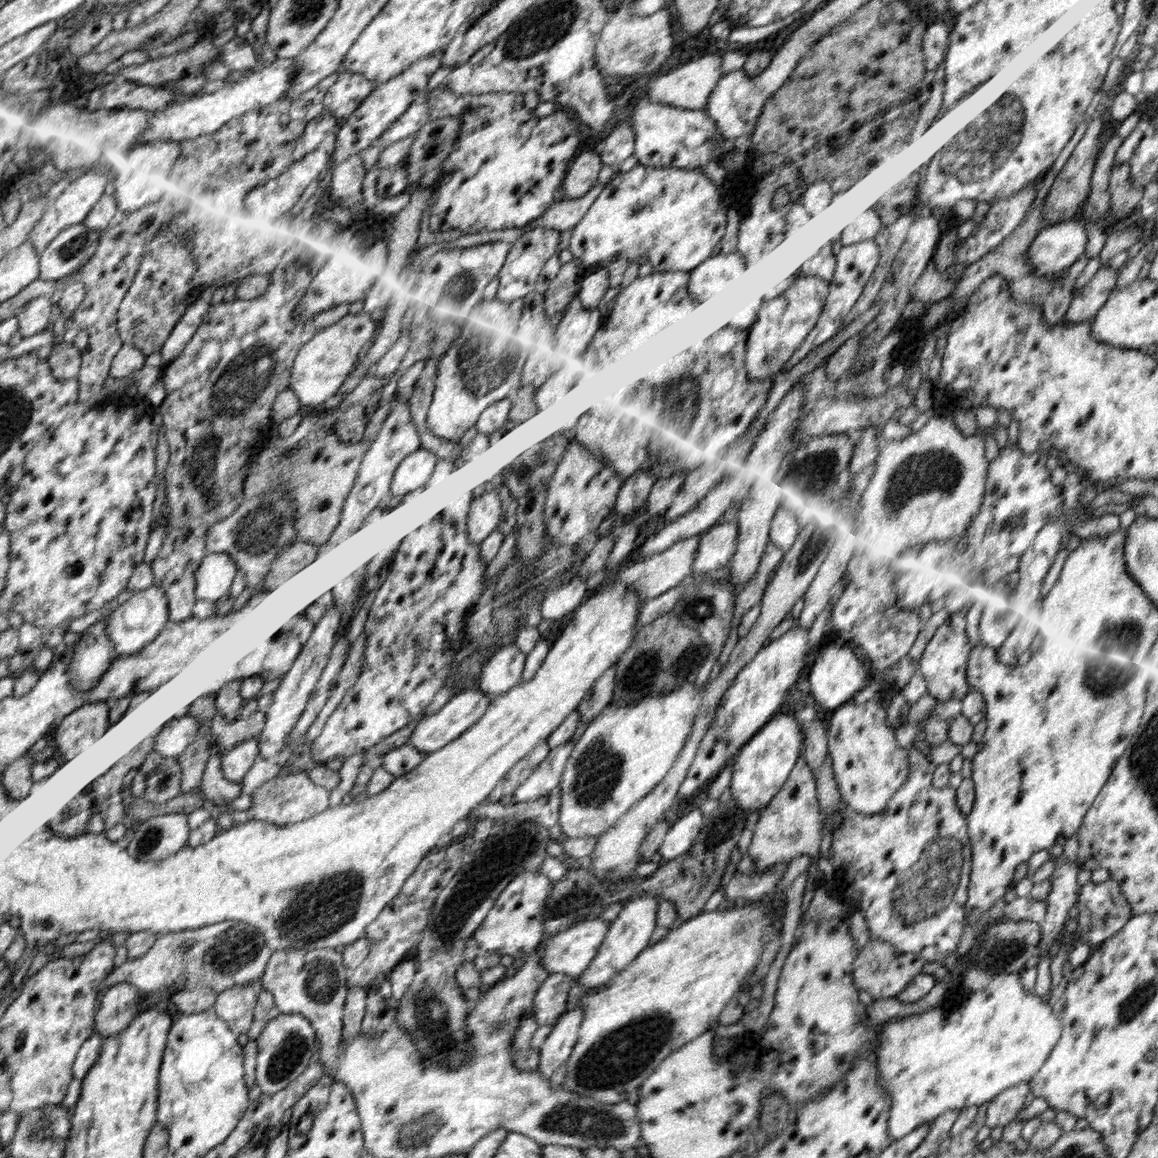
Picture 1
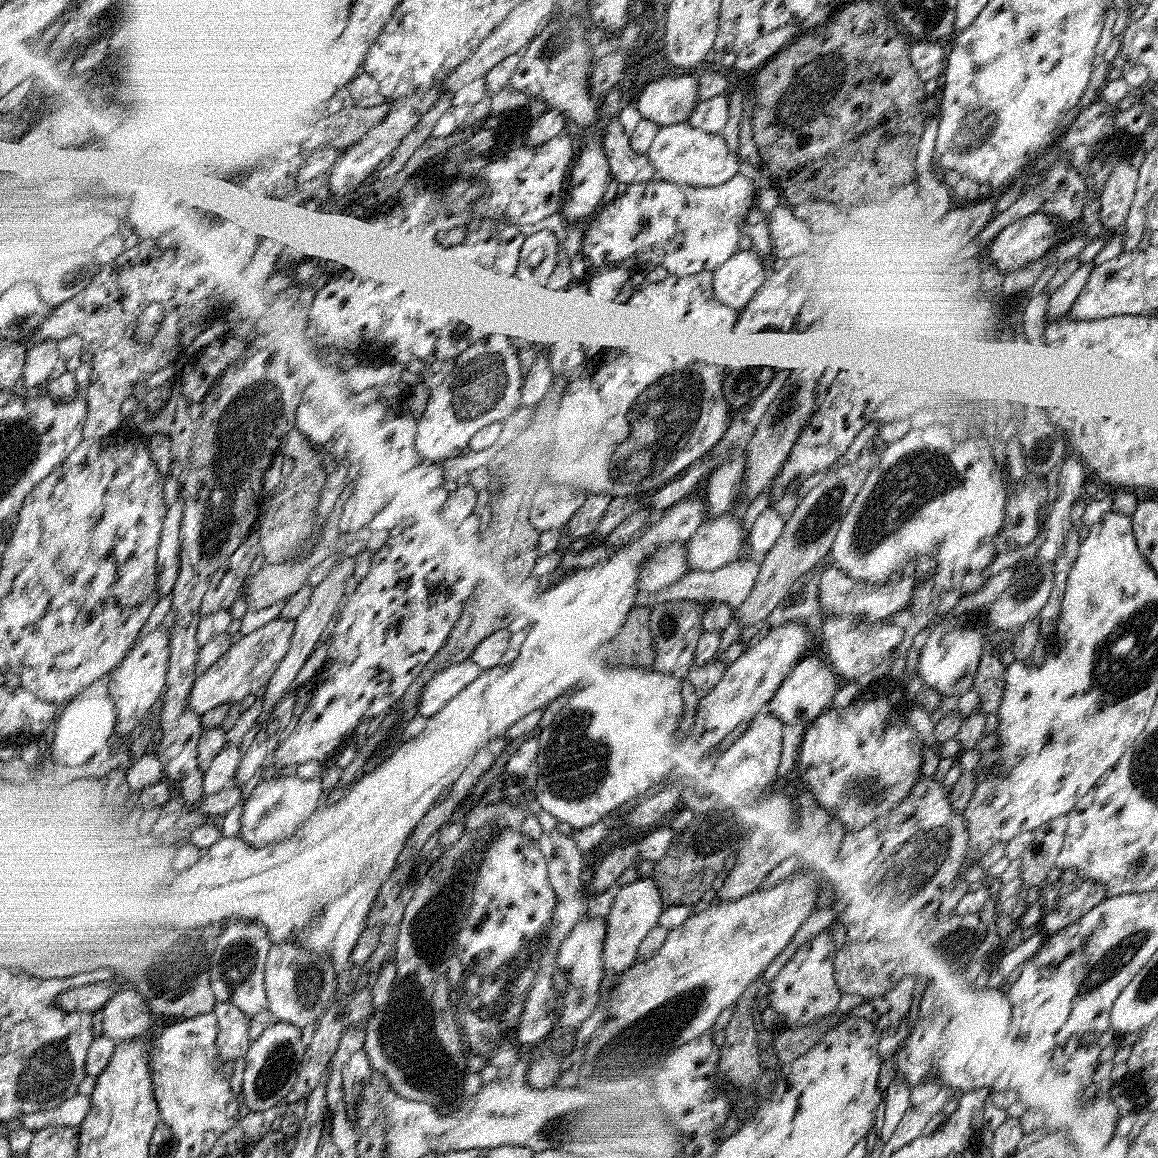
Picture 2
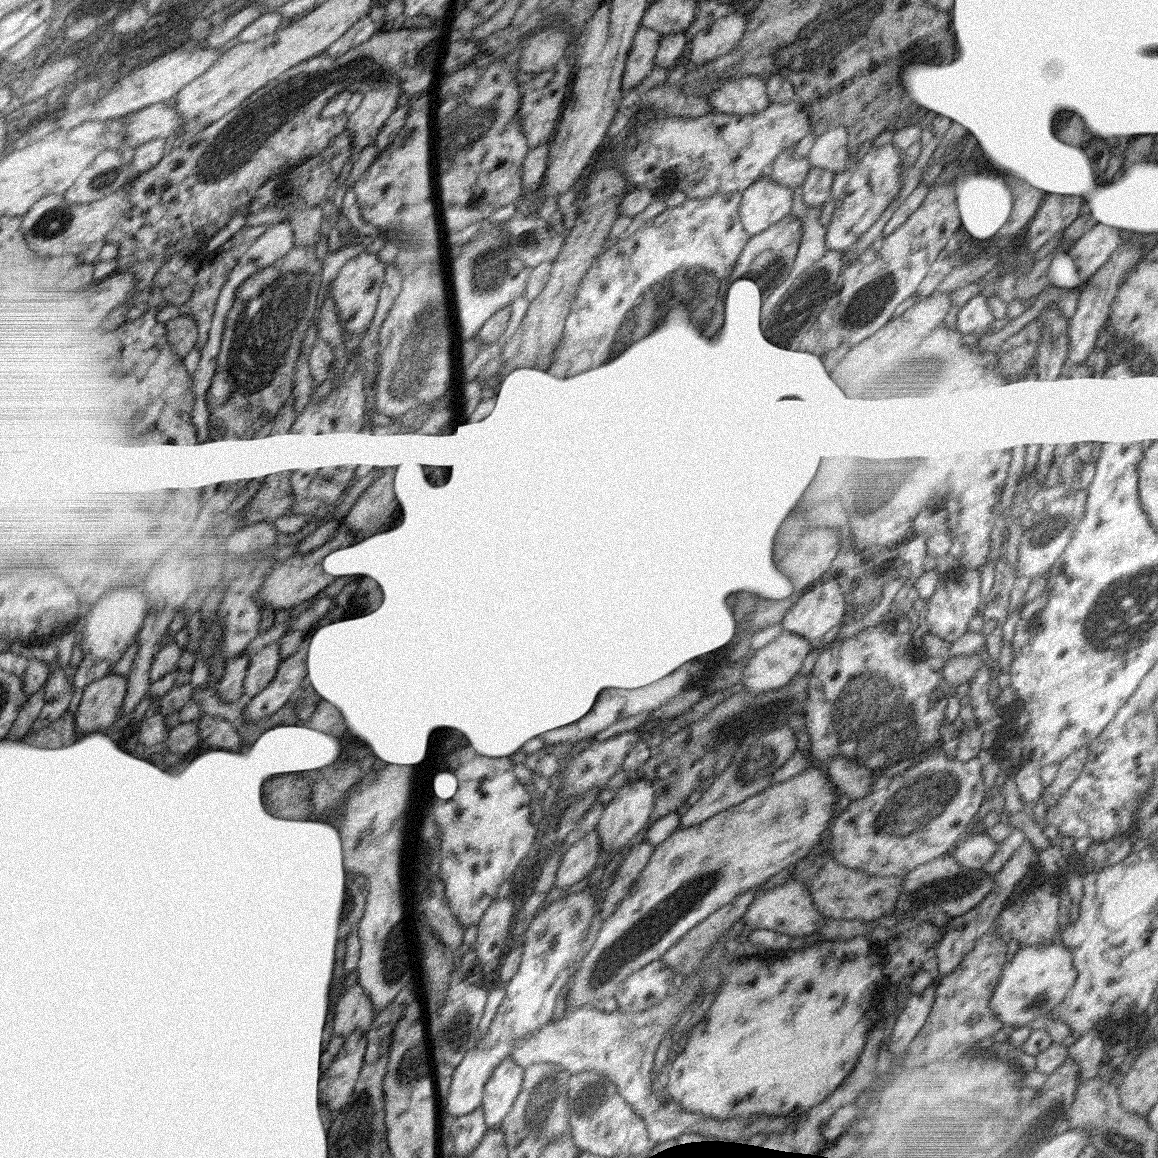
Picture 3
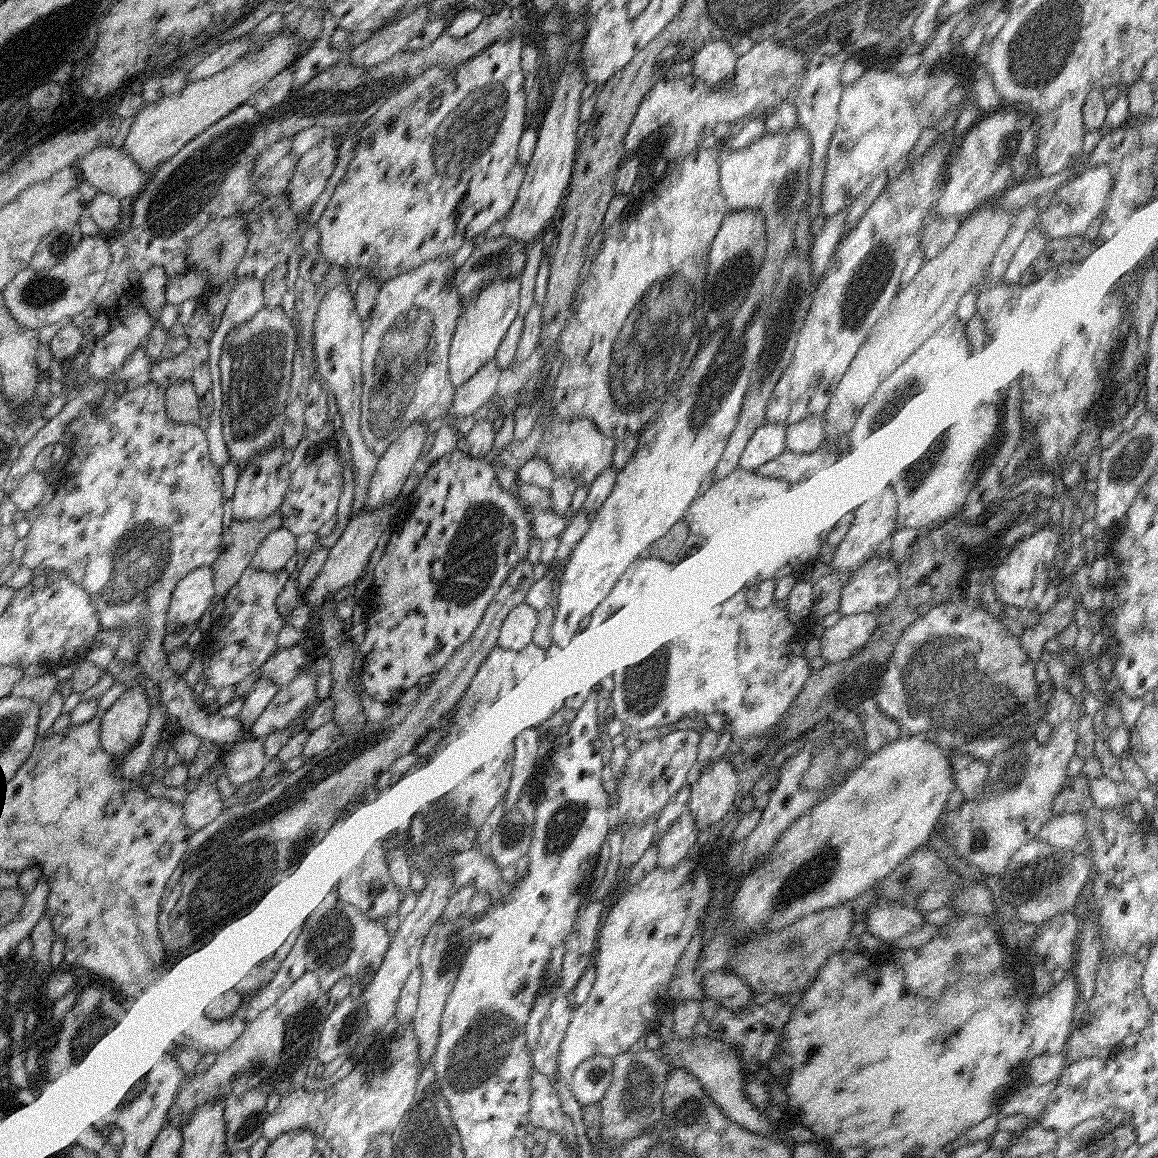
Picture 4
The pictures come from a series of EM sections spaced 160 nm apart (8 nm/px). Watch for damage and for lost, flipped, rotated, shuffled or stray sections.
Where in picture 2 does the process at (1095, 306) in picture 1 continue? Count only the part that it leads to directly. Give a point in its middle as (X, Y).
(1061, 301)

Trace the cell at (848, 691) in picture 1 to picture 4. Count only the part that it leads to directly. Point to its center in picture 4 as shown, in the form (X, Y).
(873, 586)

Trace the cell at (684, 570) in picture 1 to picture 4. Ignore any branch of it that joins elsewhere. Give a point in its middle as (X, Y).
(742, 512)

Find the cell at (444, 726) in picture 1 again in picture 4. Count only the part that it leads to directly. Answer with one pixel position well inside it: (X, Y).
(518, 630)

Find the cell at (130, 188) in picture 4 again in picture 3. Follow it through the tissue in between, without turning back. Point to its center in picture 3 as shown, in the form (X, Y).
(160, 121)

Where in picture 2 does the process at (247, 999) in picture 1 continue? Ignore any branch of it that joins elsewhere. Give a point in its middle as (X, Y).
(234, 1026)

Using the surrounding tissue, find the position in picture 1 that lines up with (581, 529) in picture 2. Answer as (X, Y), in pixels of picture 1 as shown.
(608, 534)

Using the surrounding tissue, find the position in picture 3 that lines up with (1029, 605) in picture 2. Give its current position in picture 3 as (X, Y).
(1024, 563)

